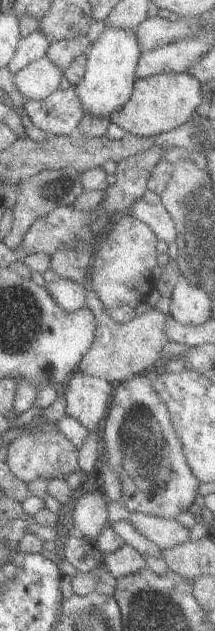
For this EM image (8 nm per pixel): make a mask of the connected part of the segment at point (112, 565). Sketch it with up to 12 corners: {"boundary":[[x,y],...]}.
{"boundary":[[130,545],[99,556],[115,579],[146,567]]}

